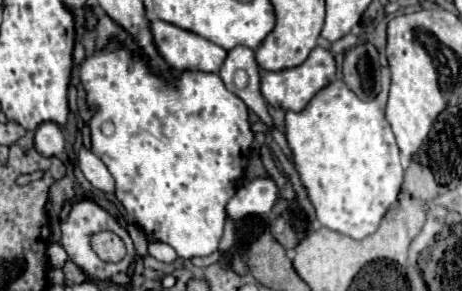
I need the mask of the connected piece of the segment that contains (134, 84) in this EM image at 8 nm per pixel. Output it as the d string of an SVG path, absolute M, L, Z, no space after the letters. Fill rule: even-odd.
M111 41L99 55L85 59L79 71L87 91L87 105L95 109L91 119L91 151L113 175L117 185L115 195L123 203L127 217L149 237L171 245L181 259L203 257L217 251L227 219L225 205L227 199L235 195L237 177L243 177L253 141L245 103L231 93L215 73L181 71L179 77L159 79L159 75L151 75L139 51L125 51L117 41Z

